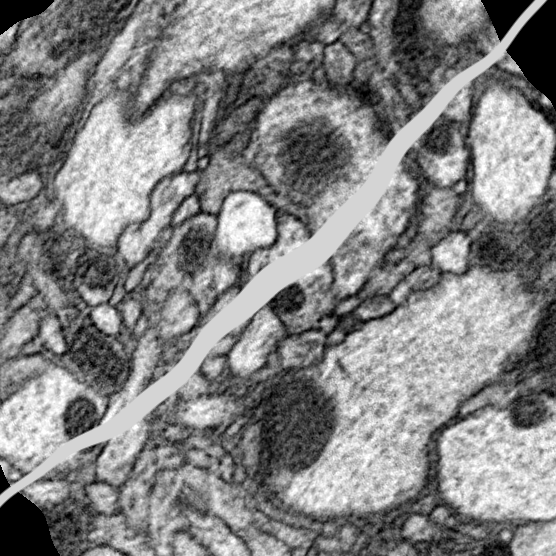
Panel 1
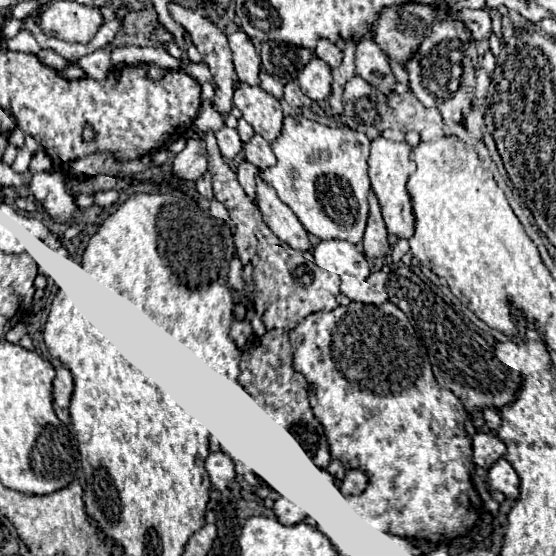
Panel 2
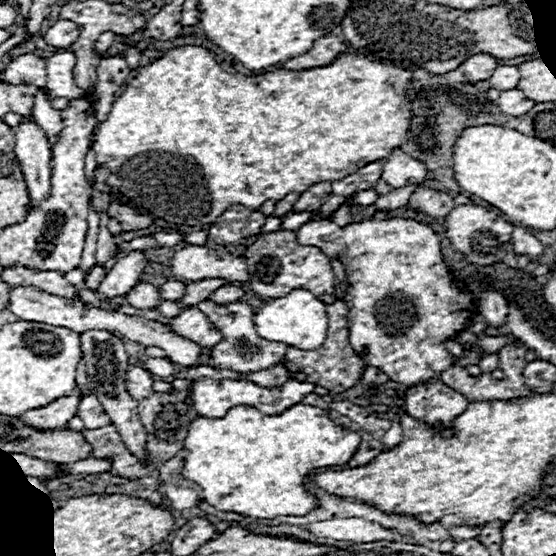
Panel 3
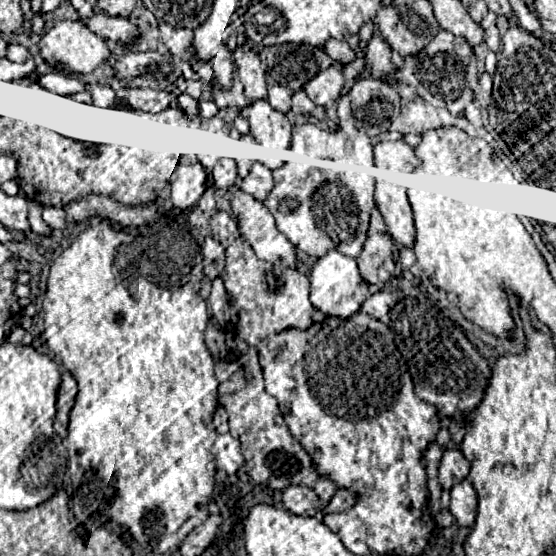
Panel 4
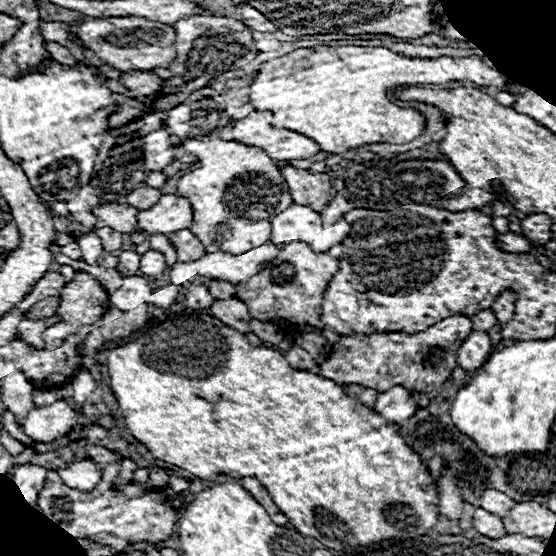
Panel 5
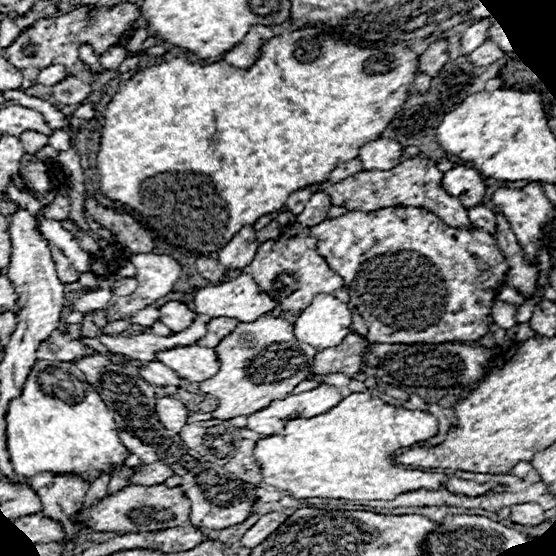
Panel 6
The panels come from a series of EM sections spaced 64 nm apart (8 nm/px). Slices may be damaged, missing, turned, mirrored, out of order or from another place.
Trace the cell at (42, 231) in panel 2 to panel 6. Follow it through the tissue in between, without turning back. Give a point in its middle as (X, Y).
(49, 75)

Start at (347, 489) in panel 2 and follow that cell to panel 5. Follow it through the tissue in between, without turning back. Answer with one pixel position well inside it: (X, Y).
(503, 308)

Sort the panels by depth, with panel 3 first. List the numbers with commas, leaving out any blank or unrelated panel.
3, 1, 6, 5, 4, 2

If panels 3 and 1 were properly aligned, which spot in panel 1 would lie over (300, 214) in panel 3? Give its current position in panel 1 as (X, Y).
(351, 307)

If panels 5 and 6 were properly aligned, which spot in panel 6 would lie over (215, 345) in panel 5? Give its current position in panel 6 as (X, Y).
(223, 212)

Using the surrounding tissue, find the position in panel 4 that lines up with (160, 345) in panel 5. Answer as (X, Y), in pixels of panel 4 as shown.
(137, 247)

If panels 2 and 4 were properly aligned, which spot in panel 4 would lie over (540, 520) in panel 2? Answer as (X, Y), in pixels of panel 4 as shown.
(493, 545)

